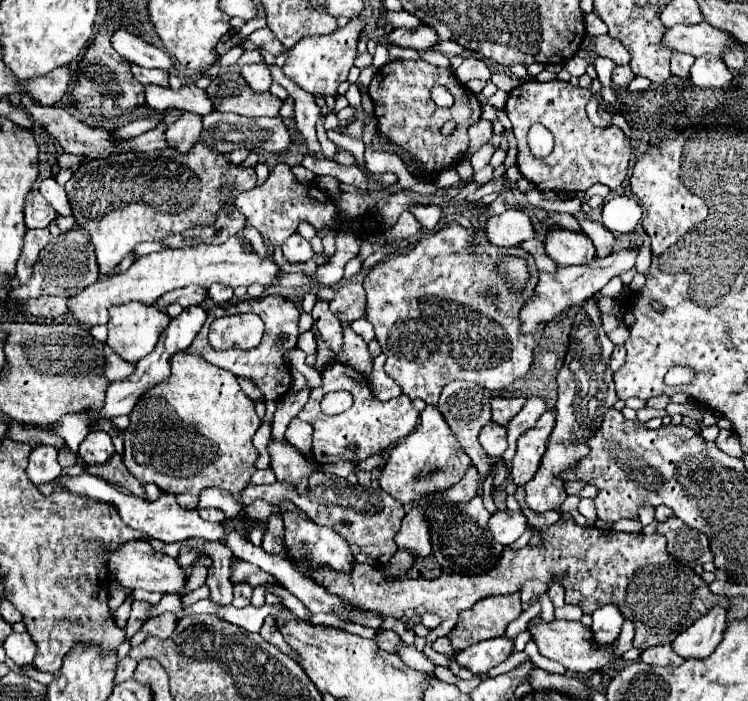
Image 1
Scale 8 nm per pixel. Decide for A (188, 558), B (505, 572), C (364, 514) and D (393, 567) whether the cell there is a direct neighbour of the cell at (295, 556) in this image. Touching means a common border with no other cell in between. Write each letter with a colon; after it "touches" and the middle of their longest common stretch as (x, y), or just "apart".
A: apart
B: touches (334, 571)
C: touches (322, 524)
D: apart

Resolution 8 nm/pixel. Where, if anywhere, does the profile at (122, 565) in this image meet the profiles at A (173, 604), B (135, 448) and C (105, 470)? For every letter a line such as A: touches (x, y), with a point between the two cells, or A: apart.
A: touches (171, 593)
B: apart
C: apart

